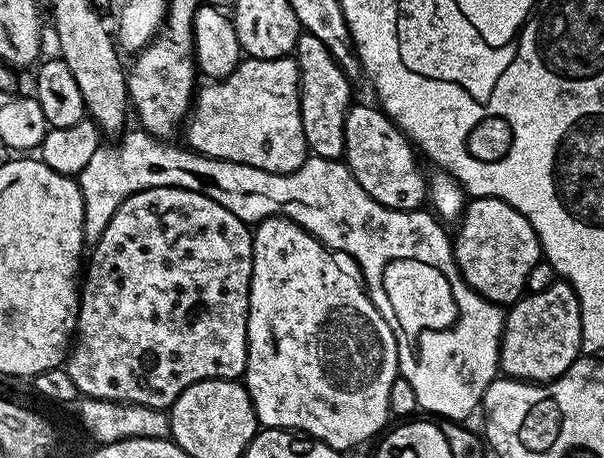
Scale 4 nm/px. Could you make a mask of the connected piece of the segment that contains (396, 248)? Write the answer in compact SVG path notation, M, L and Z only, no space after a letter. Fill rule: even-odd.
M143 130L137 133L136 140L126 141L121 152L108 146L94 150L90 162L82 166L78 175L84 211L84 239L89 245L96 244L98 238L102 238L102 230L106 230L110 218L114 218L114 210L118 210L120 203L143 188L181 188L197 192L218 202L218 206L226 206L234 218L249 226L255 226L271 216L285 216L310 233L325 248L336 254L345 252L357 264L355 267L369 298L374 302L378 314L386 318L394 334L398 372L414 389L418 409L433 412L428 413L433 417L445 416L448 422L464 422L475 408L477 411L481 407L484 391L498 376L505 313L501 305L482 298L465 282L460 267L456 265L453 241L449 233L448 236L444 233L445 225L431 211L403 212L374 202L374 198L370 198L370 194L358 186L343 159L331 160L309 155L302 166L298 166L298 170L271 172L258 170L258 166L242 162L216 160L184 146L174 148L170 145L172 143Z

